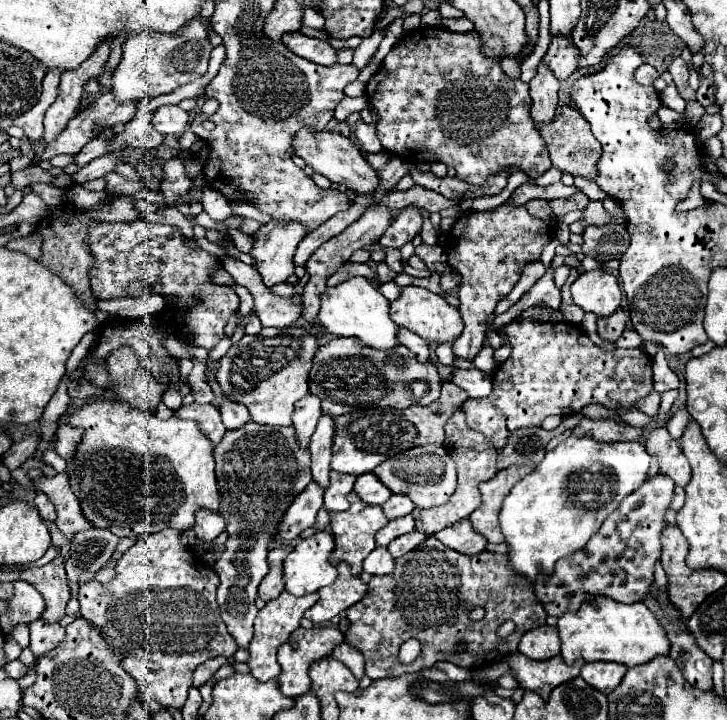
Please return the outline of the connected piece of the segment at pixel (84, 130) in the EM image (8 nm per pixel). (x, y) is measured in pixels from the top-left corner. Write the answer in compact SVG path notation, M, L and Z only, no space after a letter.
M112 92L100 94L84 110L80 110L52 142L42 144L44 152L40 156L34 156L30 164L50 160L58 154L78 154L88 140L98 136L98 126L112 128L118 122L126 124L134 118L136 110L138 106L116 106Z

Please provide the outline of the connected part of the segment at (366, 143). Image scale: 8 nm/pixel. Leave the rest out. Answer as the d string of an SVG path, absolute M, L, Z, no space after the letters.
M358 122L356 124L356 138L360 142L360 146L366 150L366 152L380 152L382 150L382 144L376 136L376 128L374 126L368 126L364 122Z

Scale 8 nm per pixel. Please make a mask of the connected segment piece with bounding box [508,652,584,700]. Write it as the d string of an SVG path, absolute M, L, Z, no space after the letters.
M520 652L510 654L508 660L510 660L512 674L518 682L518 688L532 690L532 692L540 694L544 700L548 700L550 692L556 686L576 678L580 674L580 668L584 666L582 660L568 666L568 664L564 664L564 660L560 656L554 656L544 662L536 662L536 660L526 658Z

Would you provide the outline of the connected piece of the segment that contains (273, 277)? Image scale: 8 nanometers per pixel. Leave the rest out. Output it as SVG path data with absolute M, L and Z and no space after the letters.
M270 222L258 228L252 238L252 266L262 276L262 282L268 288L286 282L286 278L294 274L292 254L304 238L304 230L300 230L300 226L276 226L276 222Z

